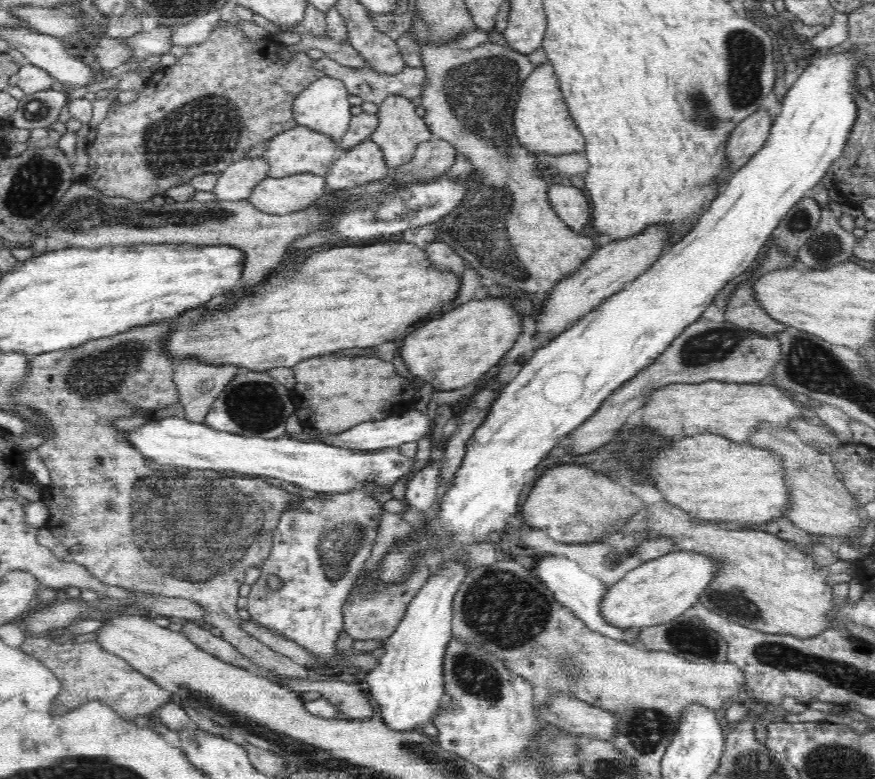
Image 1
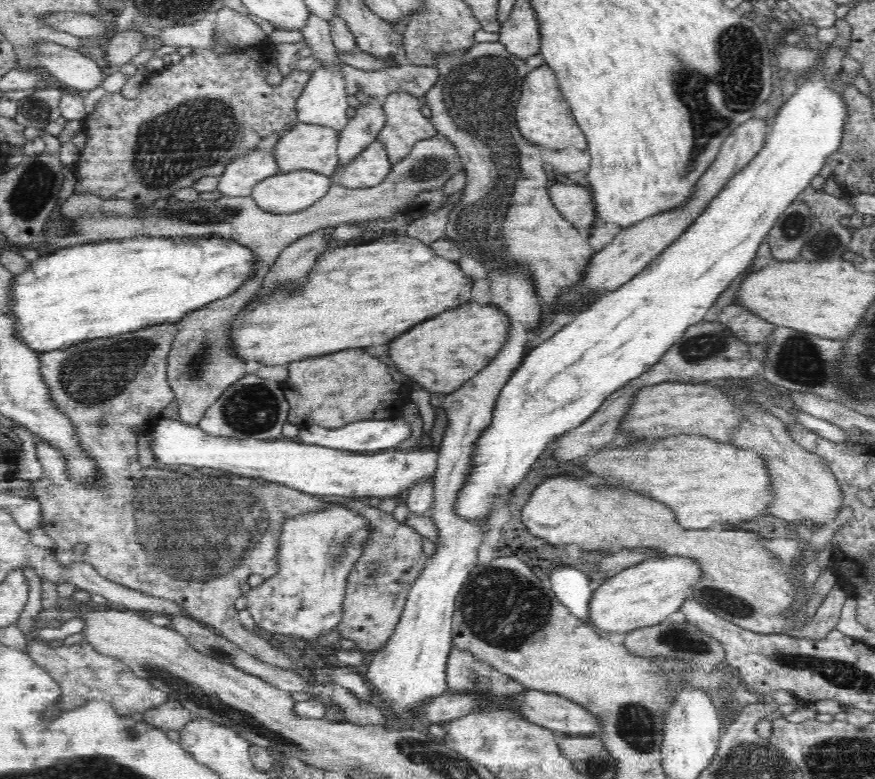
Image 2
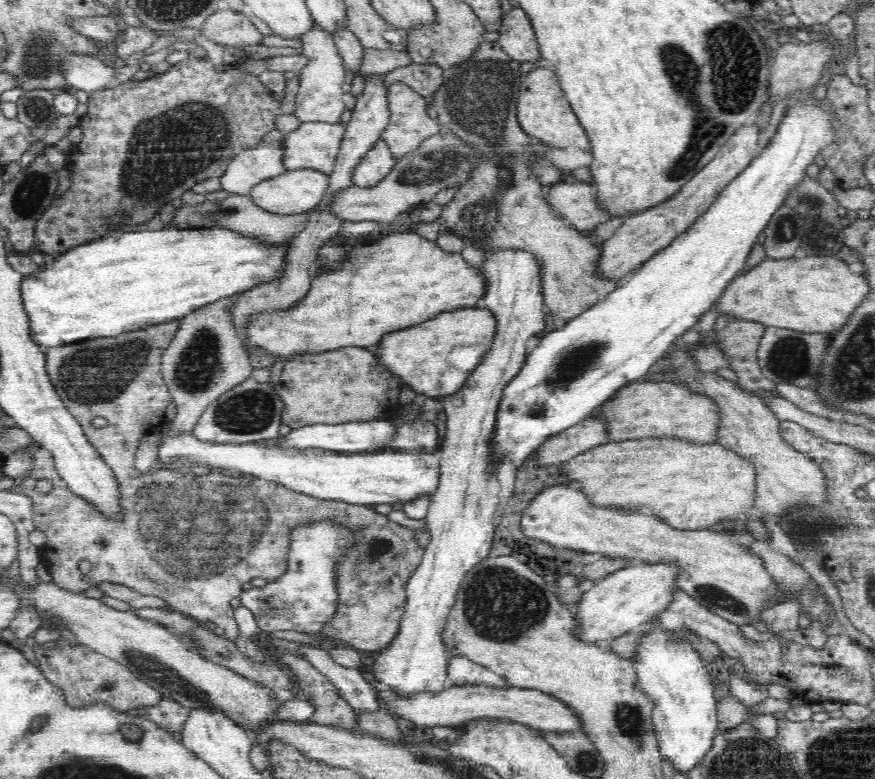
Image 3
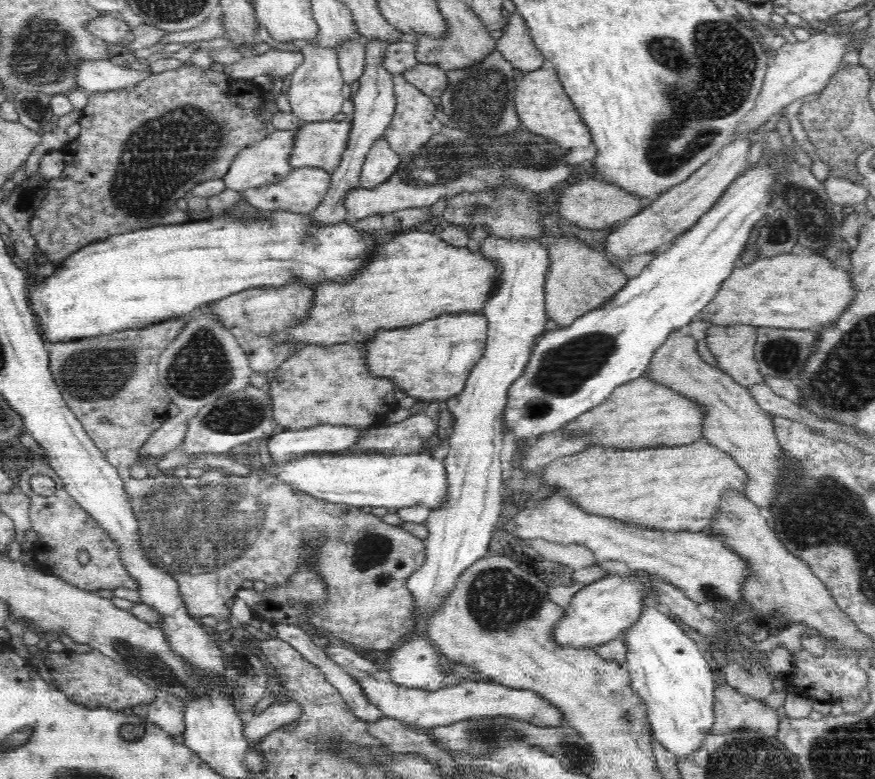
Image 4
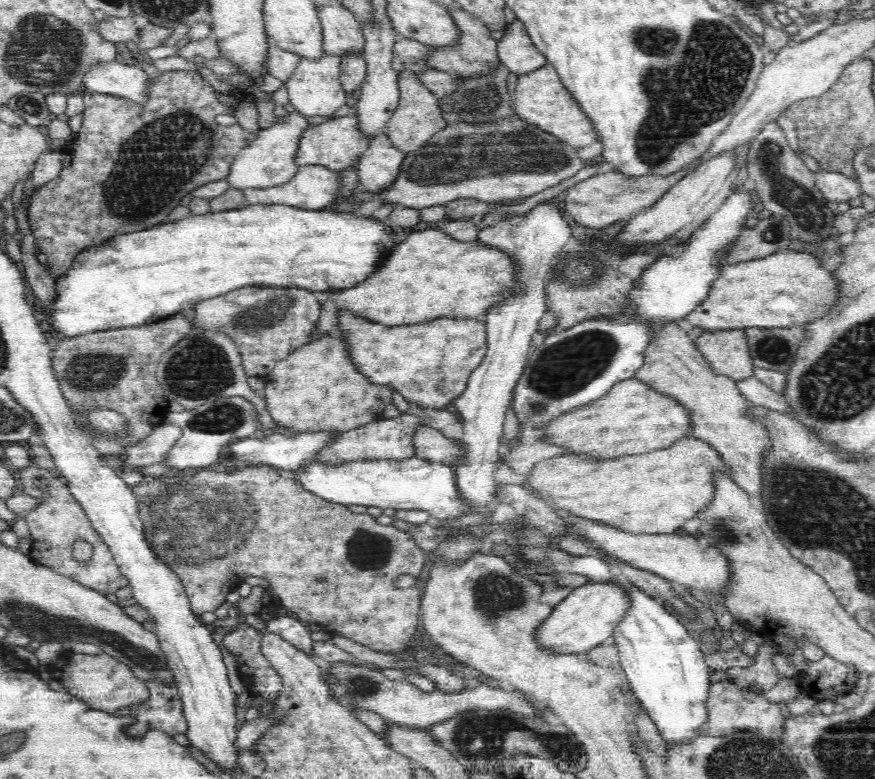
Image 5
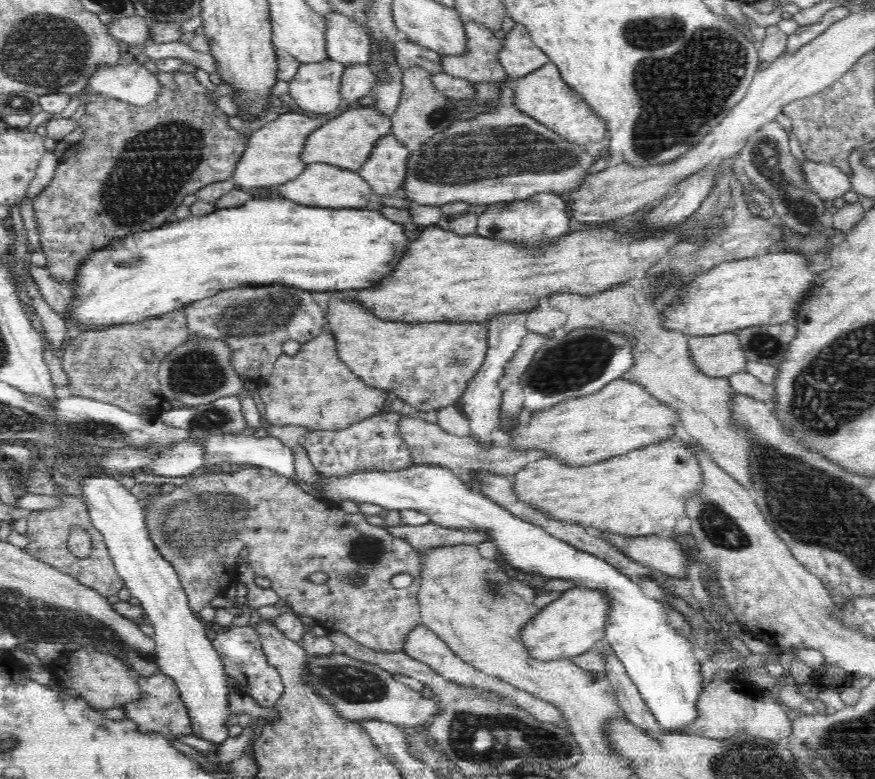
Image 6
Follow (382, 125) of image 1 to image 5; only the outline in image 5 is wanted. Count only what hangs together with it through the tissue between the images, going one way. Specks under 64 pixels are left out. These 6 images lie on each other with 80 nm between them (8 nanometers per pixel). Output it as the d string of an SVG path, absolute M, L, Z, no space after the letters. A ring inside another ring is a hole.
M400 71L400 74L398 74L398 89L400 89L399 103L384 134L393 141L398 149L407 153L418 150L434 134L448 126L446 120L442 118L442 113L446 108L440 106L439 98L426 89L418 72Z

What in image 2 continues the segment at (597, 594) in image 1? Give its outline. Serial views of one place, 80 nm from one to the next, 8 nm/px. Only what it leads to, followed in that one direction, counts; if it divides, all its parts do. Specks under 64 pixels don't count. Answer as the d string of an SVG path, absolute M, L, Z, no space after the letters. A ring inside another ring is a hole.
M558 566L548 574L546 582L561 604L590 625L590 602L595 591L588 576L572 566Z

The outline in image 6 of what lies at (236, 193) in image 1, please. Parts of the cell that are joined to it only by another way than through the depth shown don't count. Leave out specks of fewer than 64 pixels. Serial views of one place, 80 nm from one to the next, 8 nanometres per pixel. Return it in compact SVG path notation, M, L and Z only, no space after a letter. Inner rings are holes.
M288 112L252 133L252 136L248 138L246 150L242 153L231 176L236 187L247 191L261 190L285 184L300 175L308 166L301 159L306 139L328 122L328 118L308 118L304 114Z

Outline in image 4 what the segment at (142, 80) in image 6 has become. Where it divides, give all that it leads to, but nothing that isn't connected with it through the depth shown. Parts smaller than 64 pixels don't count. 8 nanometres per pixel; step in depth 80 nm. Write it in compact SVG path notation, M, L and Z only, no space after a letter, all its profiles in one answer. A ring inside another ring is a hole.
M88 60L77 76L77 85L86 91L105 92L110 90L134 90L151 72L131 70L116 66L109 60Z

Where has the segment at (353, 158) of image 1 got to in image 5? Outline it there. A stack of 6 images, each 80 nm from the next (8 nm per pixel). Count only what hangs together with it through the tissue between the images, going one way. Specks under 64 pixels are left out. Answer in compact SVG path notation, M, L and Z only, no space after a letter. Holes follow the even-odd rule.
M384 132L372 138L368 150L358 162L359 191L388 191L400 174L405 152L398 149Z

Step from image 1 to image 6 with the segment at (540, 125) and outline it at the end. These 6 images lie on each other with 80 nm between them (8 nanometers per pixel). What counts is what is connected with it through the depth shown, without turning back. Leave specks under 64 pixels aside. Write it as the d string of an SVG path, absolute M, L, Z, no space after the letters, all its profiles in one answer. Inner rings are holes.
M552 62L538 68L527 76L516 80L514 88L514 104L518 111L534 118L534 120L554 130L558 135L574 145L599 143L604 138L604 122L594 114L594 110L586 104L566 82L562 81L561 73Z

